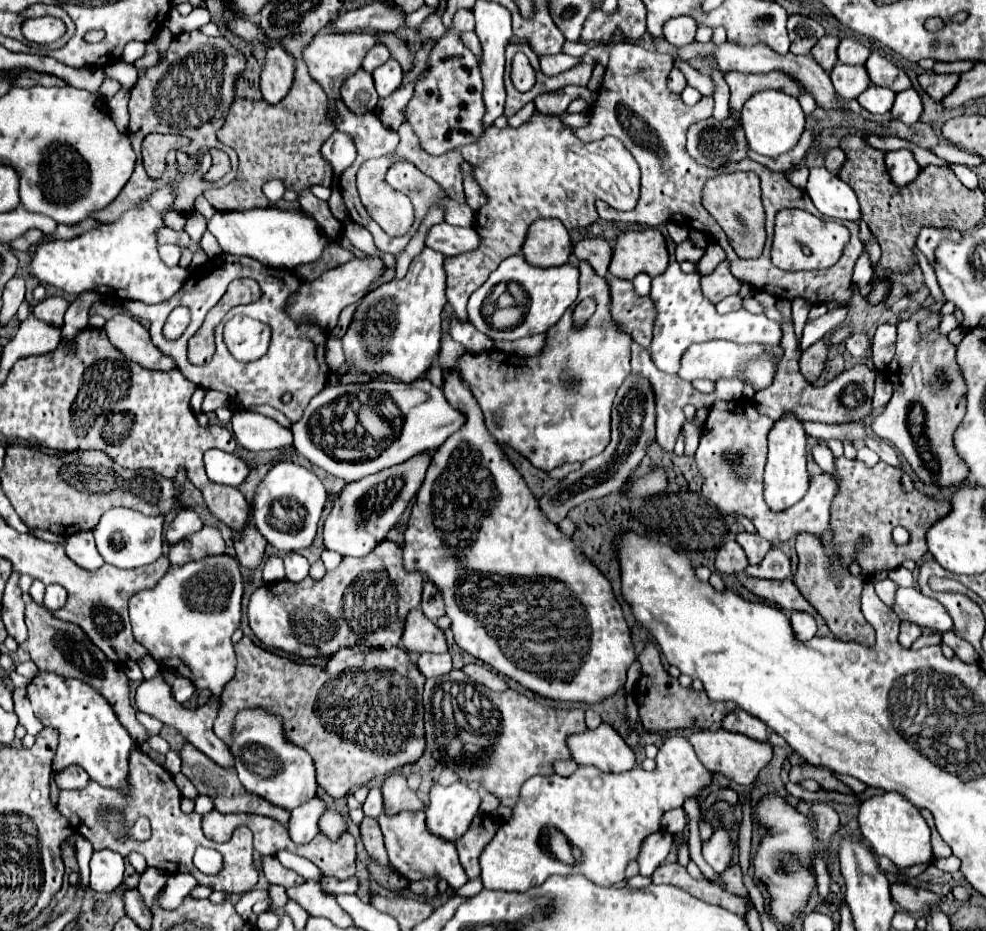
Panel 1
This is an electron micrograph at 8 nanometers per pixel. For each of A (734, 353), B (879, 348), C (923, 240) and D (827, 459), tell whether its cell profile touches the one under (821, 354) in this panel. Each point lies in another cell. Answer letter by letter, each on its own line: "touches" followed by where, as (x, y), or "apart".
A: apart
B: apart
C: apart
D: apart

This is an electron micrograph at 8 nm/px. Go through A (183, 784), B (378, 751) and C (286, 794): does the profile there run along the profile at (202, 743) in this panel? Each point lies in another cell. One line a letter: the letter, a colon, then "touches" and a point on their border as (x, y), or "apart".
A: apart
B: touches (213, 726)
C: touches (232, 756)

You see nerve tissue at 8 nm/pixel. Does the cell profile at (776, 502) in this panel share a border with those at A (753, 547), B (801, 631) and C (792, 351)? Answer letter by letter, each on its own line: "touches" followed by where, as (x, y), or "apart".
A: apart
B: apart
C: touches (791, 414)

